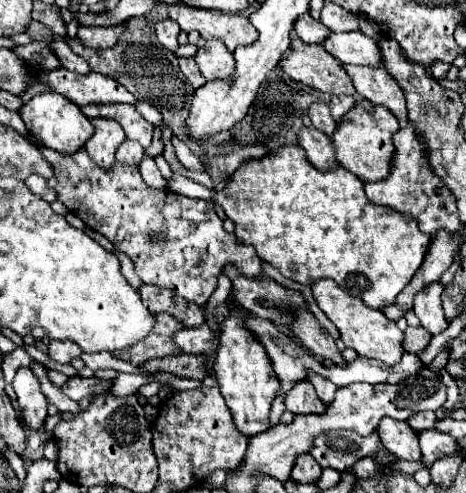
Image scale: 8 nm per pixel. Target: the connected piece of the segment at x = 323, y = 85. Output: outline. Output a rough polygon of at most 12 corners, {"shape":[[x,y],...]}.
{"shape":[[290,34],[280,68],[334,96],[356,96],[344,64]]}

